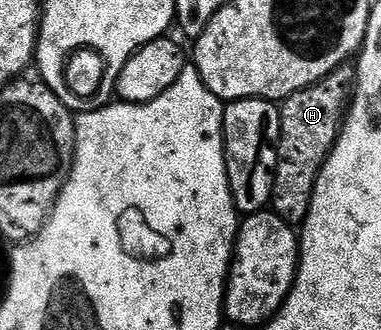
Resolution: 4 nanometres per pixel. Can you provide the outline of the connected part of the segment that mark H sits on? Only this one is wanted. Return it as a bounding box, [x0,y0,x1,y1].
[272,63,357,226]

